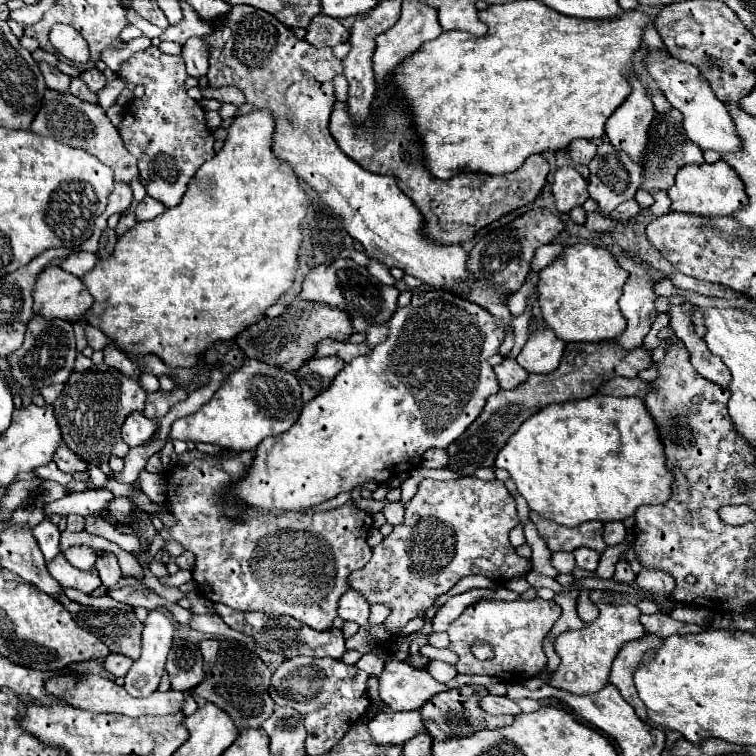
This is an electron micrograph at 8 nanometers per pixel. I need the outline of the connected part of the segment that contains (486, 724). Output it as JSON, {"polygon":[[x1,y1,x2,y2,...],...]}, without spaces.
{"polygon":[[468,685,460,689,450,689,444,693,438,693,430,701,426,701,420,707,420,715,424,717,426,731,434,741,444,741,450,737,468,737,480,729,496,729,504,725,512,725,512,715,490,715,480,707,480,699,484,697,484,687,480,685]]}

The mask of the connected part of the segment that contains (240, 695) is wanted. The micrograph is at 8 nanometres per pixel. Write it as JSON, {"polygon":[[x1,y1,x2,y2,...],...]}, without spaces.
{"polygon":[[204,639,200,641,200,649,206,661,206,681,202,681,198,689,192,689,192,693,226,709,234,717,238,729,260,729,276,707,268,693,272,679,268,665,248,647,226,639]]}

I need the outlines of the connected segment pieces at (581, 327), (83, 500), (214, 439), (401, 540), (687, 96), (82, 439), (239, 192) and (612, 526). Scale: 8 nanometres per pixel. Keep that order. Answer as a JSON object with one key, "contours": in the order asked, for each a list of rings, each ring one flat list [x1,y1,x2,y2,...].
{"contours":[[[592,243,566,247,564,257,556,259,552,265,540,271,538,301,542,317,548,327,554,329,556,337,566,343,612,341,626,329,626,319,618,307,618,299,626,281,628,273,616,263,608,249]],[[88,489,88,491,82,491,82,493,66,495,58,501,52,501,52,503,46,503,42,509,44,509,46,517,70,515,70,513,86,517,86,515,96,515,102,509,106,509,108,501,112,501,110,491,106,491,106,489]],[[248,359,238,373,230,373,230,381,224,381,200,411,172,423,170,439,212,443,230,451,250,451,256,449,262,439,288,431,300,417,300,411,302,397,298,379,286,369]],[[424,479,418,493,404,509,404,523,394,527,394,531,374,549,372,559,362,571,350,575,350,587,358,589,368,603,386,603,390,607,392,613,384,621,384,627,390,633,400,631,418,615,418,611,428,609,438,595,446,593,470,573,504,583,510,577,526,575,530,571,530,559,518,557,508,541,508,533,520,521,514,497,498,479]],[[648,53,646,67,650,75,656,79,656,83,660,85,666,99,672,103,672,107,676,107,684,115,684,129,690,141,694,141,702,151,712,149,720,155,738,153,742,149,740,135,736,131,736,125,726,105,720,99,716,99,710,85,706,85,702,77,698,77,698,69,694,69,694,65,680,63,668,53]],[[94,367,84,373,74,371,70,375,68,383,54,401,54,411,58,423,62,423,62,435,66,437,64,443,90,465,92,463,100,465,108,461,110,455,126,457,130,447,122,443,120,429,130,413,144,411,144,403,146,391,142,389,140,381,134,381,112,367,106,367,104,371]],[[256,109,248,115,236,117,228,129,228,139,224,141,224,147,196,171,196,175,188,185,188,191,182,197,182,203,174,209,164,211,156,219,136,223,134,229,130,229,124,237,118,239,112,257,106,261,100,259,100,263,82,277,84,285,94,297,94,305,88,309,86,321,90,321,90,325,94,327,100,327,116,343,118,349,126,353,154,353,162,357,162,361,166,361,166,365,170,367,190,367,208,349,208,345,212,345,214,341,222,341,222,339,226,341,236,337,248,325,260,321,266,309,274,305,274,301,278,301,280,295,292,289,294,275,298,269,298,251,302,245,300,223,306,217,306,191,300,187,300,181,292,171,292,167,286,161,278,161,278,157,272,153,274,129,276,129,276,121,268,109]],[[614,521,614,523,606,523,606,525,604,525,604,541,606,541,608,545,620,543,620,541,624,541,624,537,626,537,626,527,624,527,624,523]]]}

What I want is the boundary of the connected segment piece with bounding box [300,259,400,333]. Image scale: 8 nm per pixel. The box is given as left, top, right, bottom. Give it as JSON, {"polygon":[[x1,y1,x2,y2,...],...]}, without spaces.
{"polygon":[[334,261,332,265,320,265,318,269,312,269,302,285,300,299,302,301,314,301,314,303,326,303,332,307,340,307,348,313,354,333,366,333,372,325,384,325,390,321,394,311,398,309,398,295,400,291,396,287,384,285,378,279,374,279,366,267,356,265,350,261]]}

